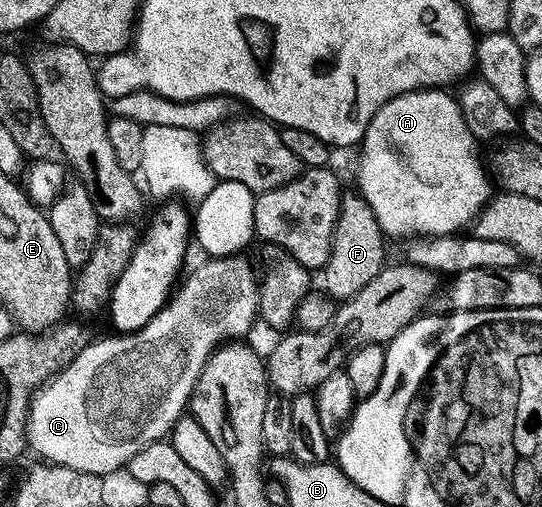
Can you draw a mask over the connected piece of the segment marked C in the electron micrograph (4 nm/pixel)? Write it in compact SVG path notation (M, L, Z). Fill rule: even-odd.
M234 255L230 257L218 257L216 259L205 259L205 262L185 282L184 280L180 282L179 288L170 296L168 302L139 331L124 335L112 335L113 337L105 337L102 341L96 341L96 339L90 340L89 345L83 347L83 351L79 351L79 355L76 355L69 365L63 367L57 374L49 378L33 394L33 400L29 403L29 415L25 423L25 436L28 448L30 450L34 449L41 456L40 460L48 463L50 466L61 466L63 468L73 468L79 472L108 475L107 473L113 473L116 469L124 470L131 458L143 447L168 438L173 430L173 426L186 412L189 396L193 393L195 383L201 374L201 368L209 361L209 356L213 353L213 350L218 348L222 343L229 343L234 339L244 338L241 336L252 327L253 320L255 322L258 320L258 282L255 280L255 273L253 277L252 267L244 261L243 257L241 255Z

